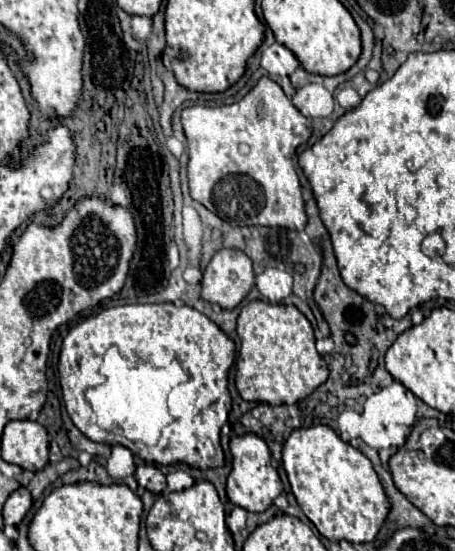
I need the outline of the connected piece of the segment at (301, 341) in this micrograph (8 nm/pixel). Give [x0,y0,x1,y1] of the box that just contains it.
[237,303,329,405]

